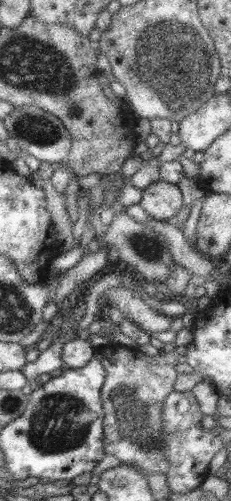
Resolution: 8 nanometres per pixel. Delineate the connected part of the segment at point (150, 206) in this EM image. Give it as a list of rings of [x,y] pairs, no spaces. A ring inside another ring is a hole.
[[[158,180],[142,190],[139,204],[152,219],[163,221],[176,215],[183,199],[177,184]]]

